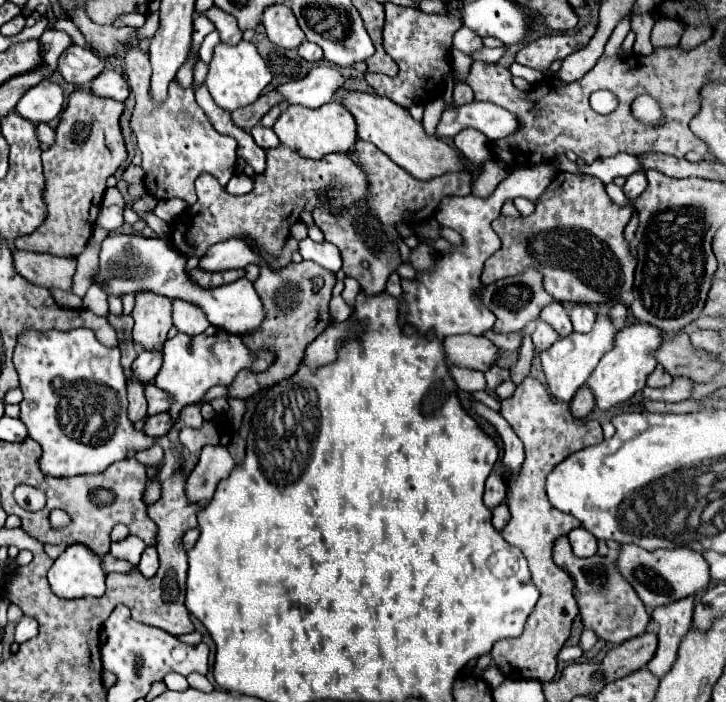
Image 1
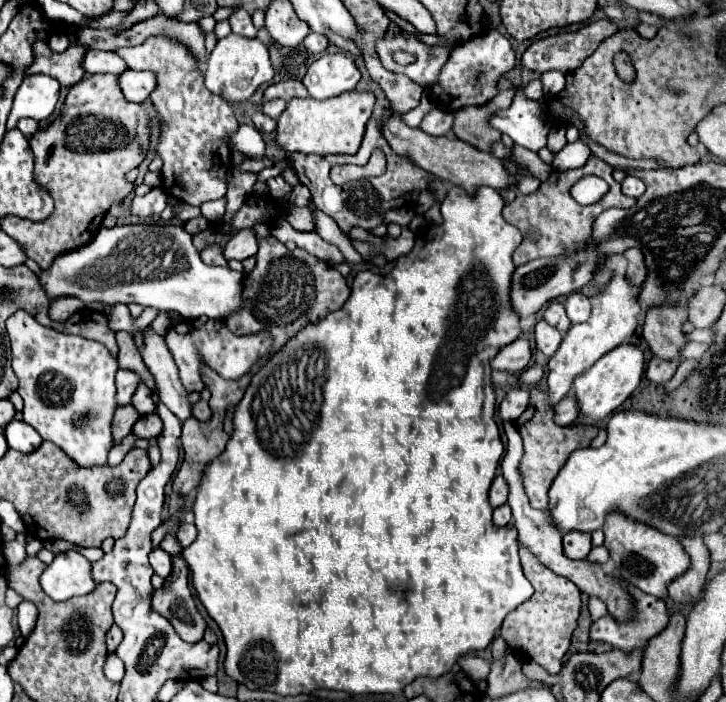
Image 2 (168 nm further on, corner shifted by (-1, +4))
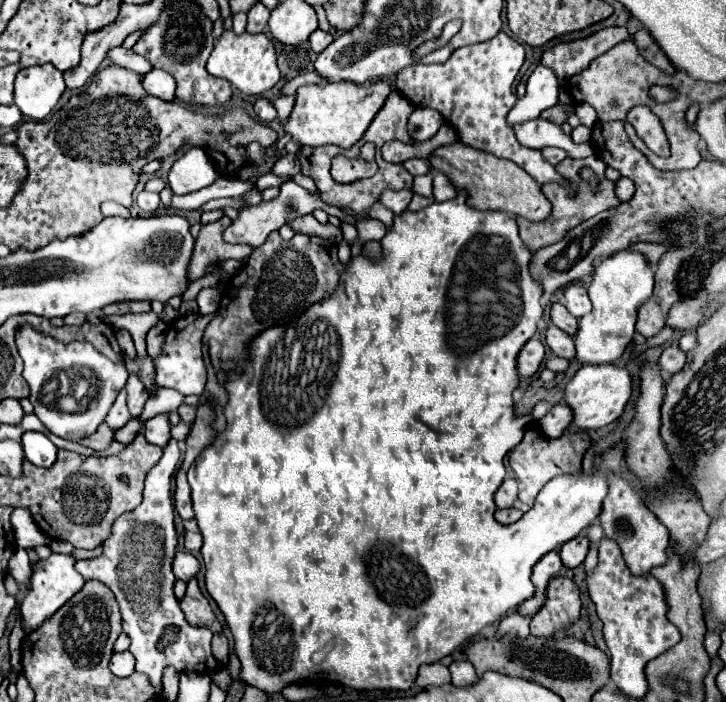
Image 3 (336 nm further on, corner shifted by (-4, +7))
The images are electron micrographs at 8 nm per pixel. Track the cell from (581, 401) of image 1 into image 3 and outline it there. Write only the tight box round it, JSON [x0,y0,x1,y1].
[538,403,572,437]

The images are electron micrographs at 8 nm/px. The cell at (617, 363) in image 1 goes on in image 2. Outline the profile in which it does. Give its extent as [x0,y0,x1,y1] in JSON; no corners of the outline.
[573,344,645,420]

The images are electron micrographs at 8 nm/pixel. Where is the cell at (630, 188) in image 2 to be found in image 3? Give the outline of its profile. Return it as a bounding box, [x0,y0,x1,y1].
[616,177,634,201]

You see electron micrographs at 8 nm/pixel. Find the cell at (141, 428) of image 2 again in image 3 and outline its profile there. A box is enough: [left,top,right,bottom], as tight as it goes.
[116,419,144,445]

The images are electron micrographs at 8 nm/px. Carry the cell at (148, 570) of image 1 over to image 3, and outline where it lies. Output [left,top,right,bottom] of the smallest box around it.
[174,551,200,583]

